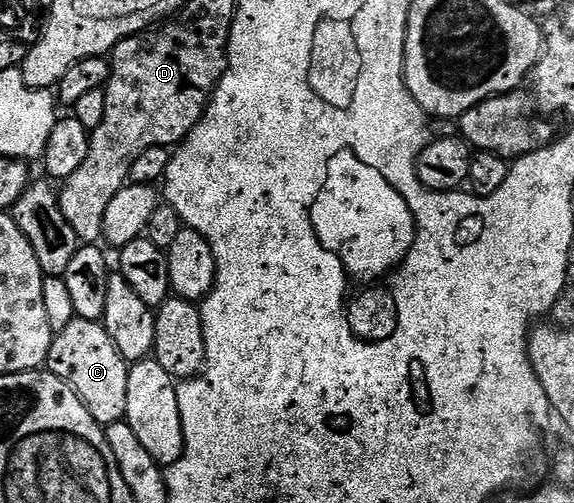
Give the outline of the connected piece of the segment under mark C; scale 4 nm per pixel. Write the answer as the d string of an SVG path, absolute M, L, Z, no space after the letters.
M74 318L67 327L52 337L45 366L86 404L98 426L106 428L109 424L126 419L125 396L129 392L129 363L123 359L121 352L117 352L117 344L113 344L109 332L105 332L102 321Z

